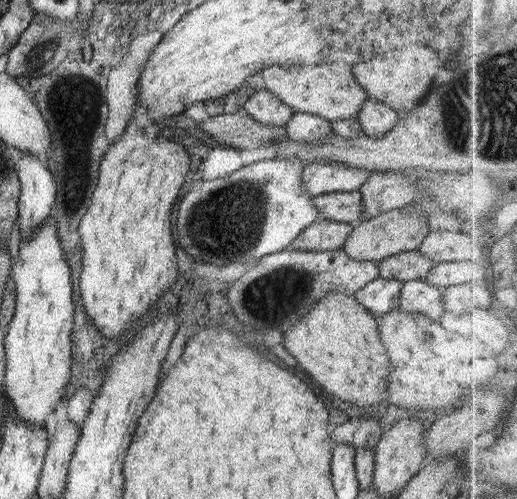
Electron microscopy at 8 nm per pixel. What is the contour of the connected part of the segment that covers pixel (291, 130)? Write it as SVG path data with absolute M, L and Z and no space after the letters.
M297 112L285 124L285 129L288 139L298 143L321 143L334 133L330 121L317 115Z

